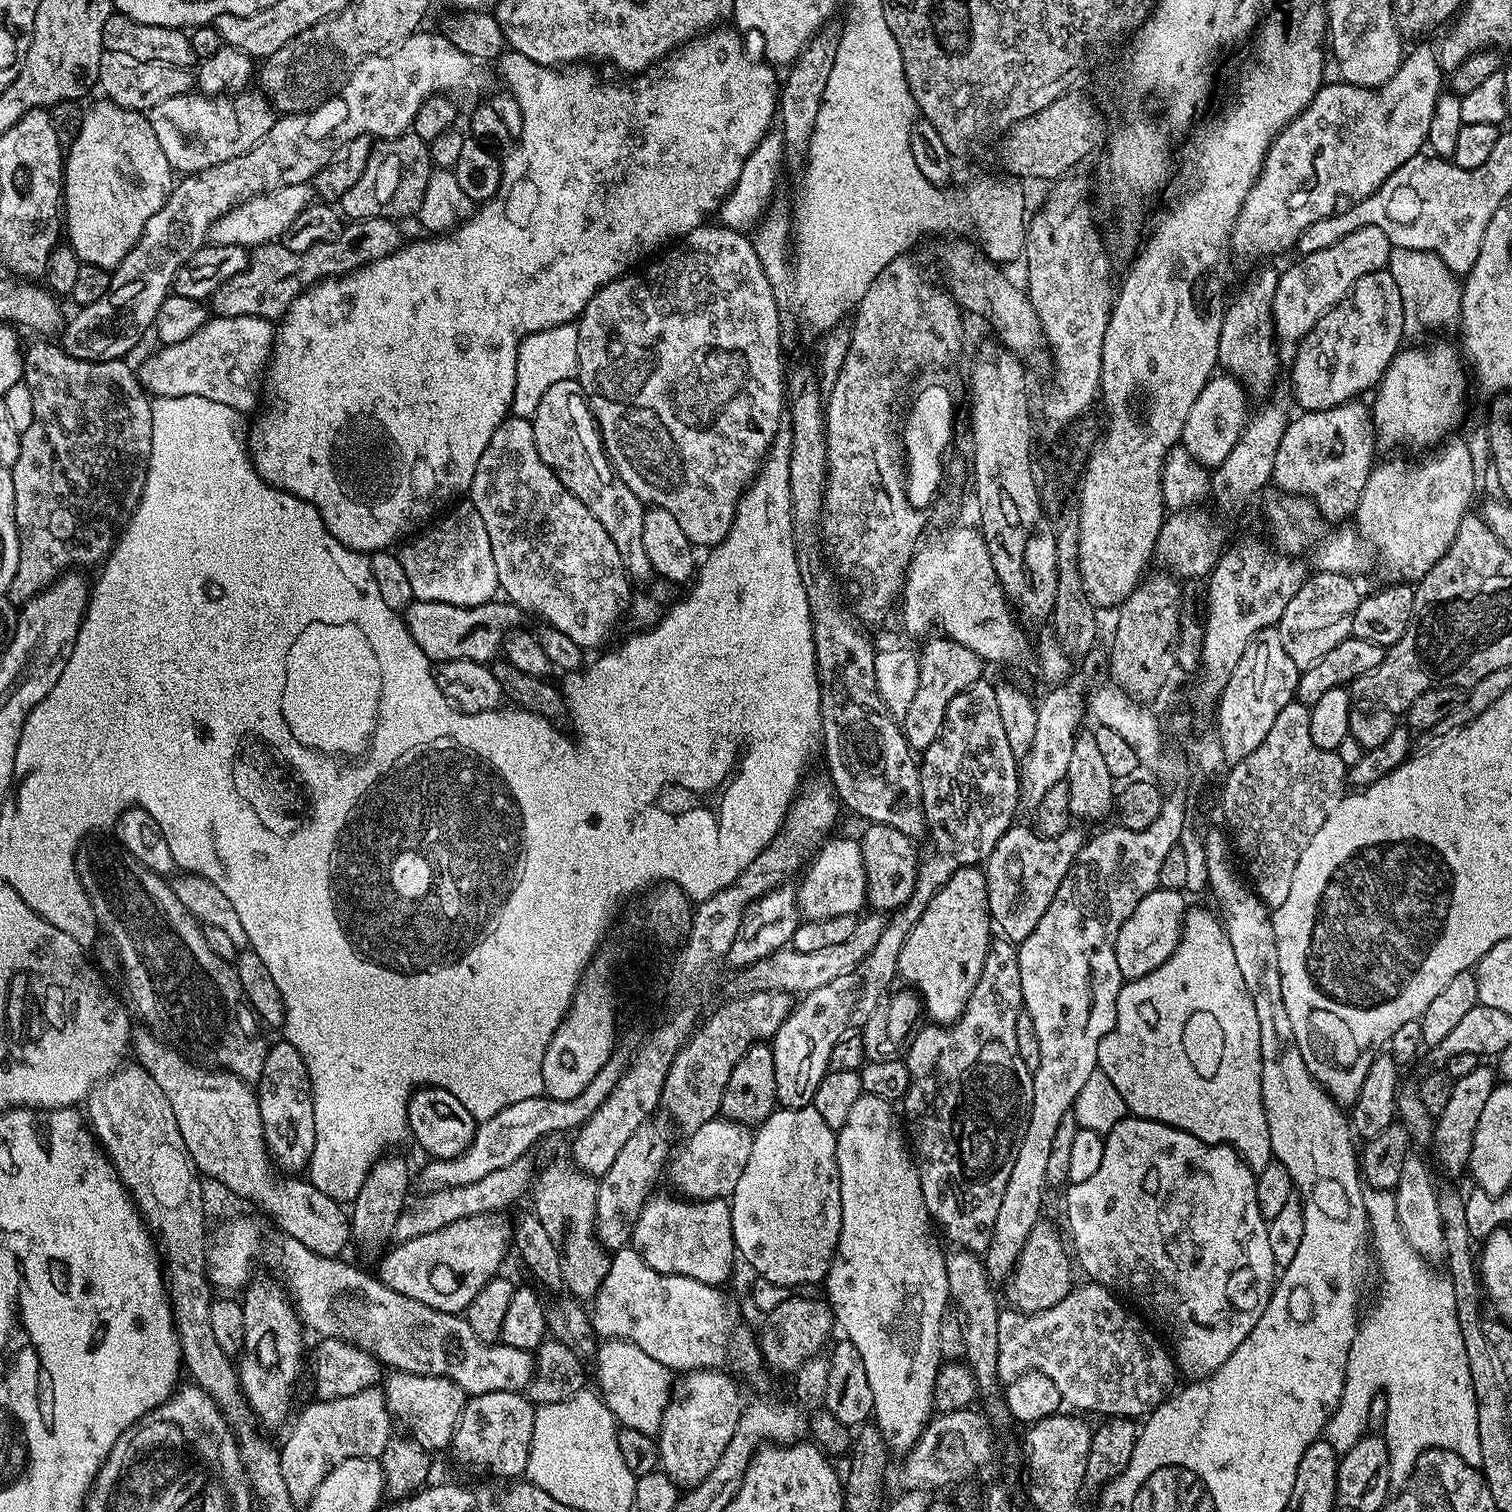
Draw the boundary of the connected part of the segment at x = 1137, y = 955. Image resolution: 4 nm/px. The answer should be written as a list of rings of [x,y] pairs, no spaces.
[[[1164,887],[1155,888],[1138,906],[1134,906],[1134,914],[1122,922],[1122,930],[1118,930],[1118,938],[1114,942],[1114,958],[1118,958],[1118,970],[1121,981],[1146,978],[1150,970],[1158,970],[1180,941],[1180,935],[1184,929],[1184,904],[1185,893],[1178,889]]]

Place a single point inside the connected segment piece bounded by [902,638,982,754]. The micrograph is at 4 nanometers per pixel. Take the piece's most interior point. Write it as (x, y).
(946, 668)

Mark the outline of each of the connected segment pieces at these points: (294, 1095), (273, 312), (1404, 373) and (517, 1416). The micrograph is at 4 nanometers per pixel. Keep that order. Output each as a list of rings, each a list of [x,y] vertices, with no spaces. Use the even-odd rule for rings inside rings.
[[[285,1039],[273,1043],[266,1054],[266,1066],[258,1081],[258,1099],[262,1126],[264,1127],[264,1145],[272,1157],[275,1167],[284,1174],[300,1174],[307,1169],[314,1154],[314,1098],[310,1074],[306,1062],[294,1046]]]
[[[387,216],[353,220],[345,223],[333,240],[318,242],[318,246],[310,246],[310,250],[301,252],[290,251],[282,242],[262,244],[259,248],[251,249],[246,270],[242,270],[242,274],[234,274],[234,278],[222,282],[222,286],[214,290],[210,297],[211,311],[226,318],[257,316],[263,320],[279,321],[290,302],[294,302],[297,294],[305,292],[310,285],[320,280],[345,276],[355,268],[395,252],[402,244],[396,224],[395,219]]]
[[[1408,346],[1396,353],[1392,357],[1390,366],[1384,372],[1384,377],[1380,380],[1378,387],[1375,389],[1376,401],[1371,401],[1370,411],[1372,413],[1372,426],[1375,429],[1375,435],[1381,441],[1393,440],[1396,444],[1413,444],[1416,448],[1424,448],[1427,444],[1436,446],[1449,435],[1451,428],[1456,428],[1460,424],[1460,419],[1464,416],[1464,391],[1468,388],[1468,380],[1464,377],[1464,368],[1460,365],[1460,356],[1450,348],[1420,348],[1424,346]]]
[[[491,1392],[481,1396],[473,1396],[465,1403],[460,1422],[456,1427],[456,1433],[452,1436],[450,1445],[451,1451],[456,1451],[456,1456],[464,1464],[469,1464],[472,1468],[485,1468],[488,1472],[493,1472],[496,1476],[514,1476],[510,1478],[520,1478],[528,1471],[528,1459],[530,1458],[530,1442],[534,1438],[534,1418],[536,1417],[537,1405],[534,1404],[524,1392]]]

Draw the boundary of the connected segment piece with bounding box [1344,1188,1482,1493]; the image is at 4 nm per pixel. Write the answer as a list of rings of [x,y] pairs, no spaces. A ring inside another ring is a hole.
[[[1368,1188],[1364,1194],[1364,1205],[1366,1206],[1366,1214],[1368,1215],[1368,1230],[1370,1233],[1370,1248],[1374,1253],[1374,1260],[1380,1263],[1380,1289],[1376,1292],[1376,1305],[1368,1312],[1368,1317],[1359,1321],[1358,1327],[1355,1329],[1354,1342],[1350,1346],[1350,1350],[1346,1354],[1346,1363],[1344,1365],[1344,1388],[1356,1388],[1356,1416],[1363,1416],[1369,1419],[1369,1409],[1373,1407],[1372,1399],[1384,1391],[1384,1400],[1388,1405],[1384,1408],[1384,1429],[1382,1435],[1388,1453],[1390,1454],[1390,1489],[1393,1493],[1398,1493],[1408,1484],[1408,1479],[1412,1477],[1416,1469],[1416,1462],[1421,1453],[1427,1451],[1428,1448],[1445,1448],[1451,1452],[1456,1452],[1470,1466],[1480,1468],[1482,1462],[1482,1446],[1478,1446],[1478,1406],[1474,1398],[1474,1382],[1470,1374],[1470,1362],[1466,1362],[1466,1346],[1462,1342],[1462,1330],[1458,1330],[1458,1318],[1454,1310],[1454,1286],[1447,1275],[1435,1272],[1433,1265],[1429,1263],[1423,1256],[1419,1256],[1414,1250],[1414,1246],[1410,1246],[1410,1242],[1405,1238],[1402,1232],[1402,1226],[1398,1220],[1398,1206],[1396,1205],[1395,1191],[1387,1188]]]

